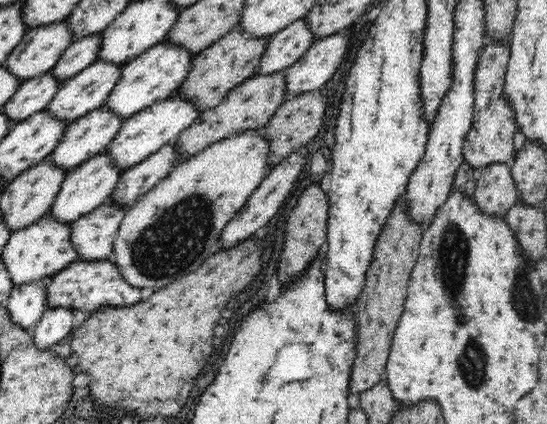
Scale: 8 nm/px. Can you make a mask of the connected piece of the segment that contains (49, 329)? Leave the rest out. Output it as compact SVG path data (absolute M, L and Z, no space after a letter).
M58 306L47 309L31 329L39 350L49 350L65 337L71 336L75 309L71 306Z

